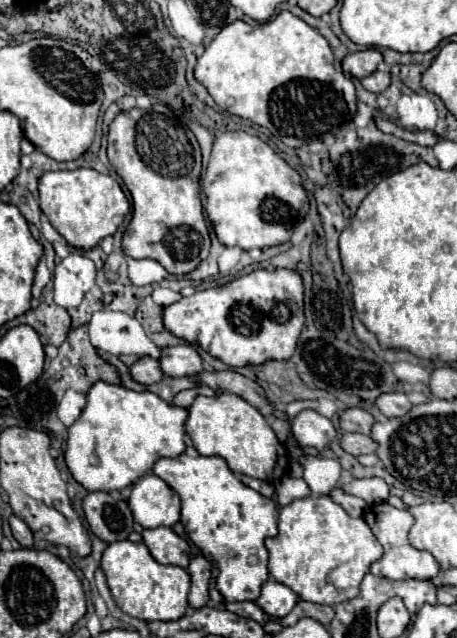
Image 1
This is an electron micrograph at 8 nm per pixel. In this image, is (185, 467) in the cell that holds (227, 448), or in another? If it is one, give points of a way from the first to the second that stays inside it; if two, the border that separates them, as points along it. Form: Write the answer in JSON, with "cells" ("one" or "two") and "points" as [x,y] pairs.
{"cells":"two","points":[[200,455],[221,456],[228,463],[230,470],[232,470],[234,474],[238,475]]}

